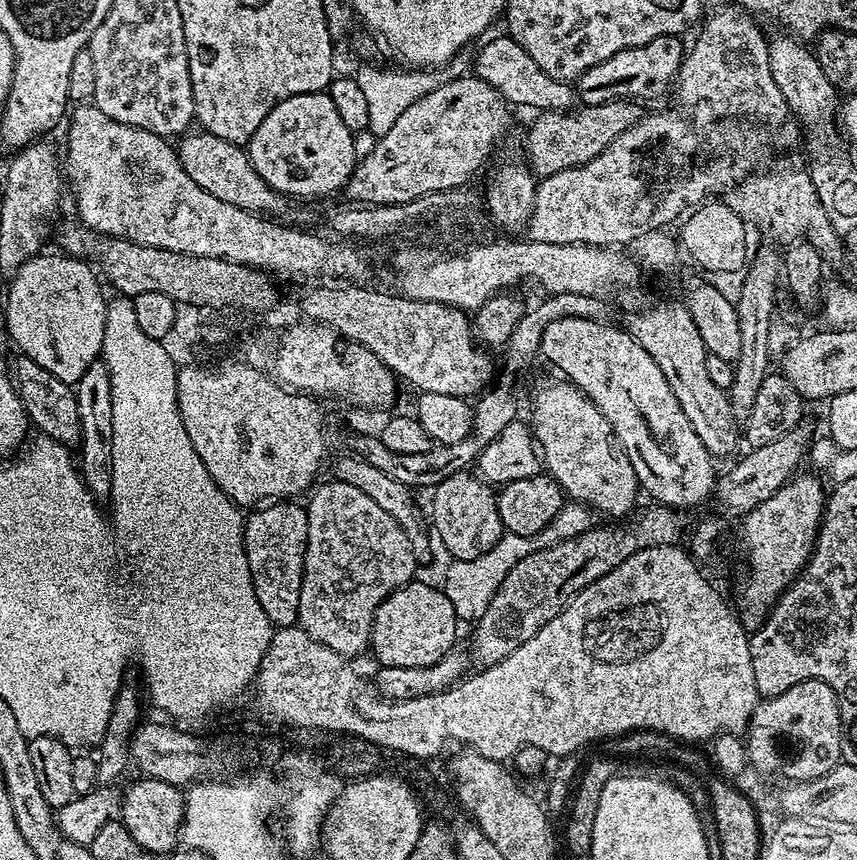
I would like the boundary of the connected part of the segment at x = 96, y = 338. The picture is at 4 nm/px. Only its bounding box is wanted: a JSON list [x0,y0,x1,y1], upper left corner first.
[3,254,106,386]

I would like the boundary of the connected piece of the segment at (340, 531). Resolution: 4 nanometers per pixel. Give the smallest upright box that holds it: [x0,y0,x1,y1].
[298,479,418,658]

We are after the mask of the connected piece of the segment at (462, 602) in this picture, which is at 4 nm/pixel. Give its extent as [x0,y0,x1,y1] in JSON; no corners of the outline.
[442,502,595,622]

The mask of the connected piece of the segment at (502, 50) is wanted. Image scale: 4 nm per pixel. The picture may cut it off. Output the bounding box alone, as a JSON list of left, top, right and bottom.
[475,34,578,113]

